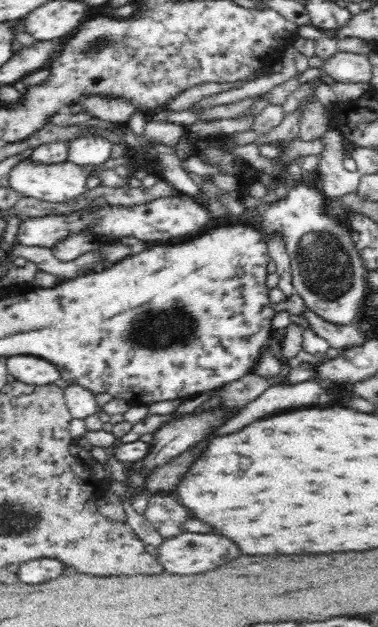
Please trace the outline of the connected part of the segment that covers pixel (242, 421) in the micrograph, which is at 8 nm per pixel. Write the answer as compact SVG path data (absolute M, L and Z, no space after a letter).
M314 381L276 384L264 391L258 399L237 410L238 415L231 417L230 421L226 425L222 425L212 437L234 433L234 431L250 425L254 419L260 419L272 411L312 405L312 403L316 403L316 399L322 393L324 393L324 389L318 382Z

